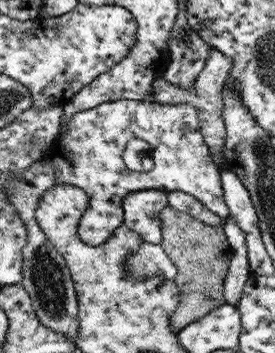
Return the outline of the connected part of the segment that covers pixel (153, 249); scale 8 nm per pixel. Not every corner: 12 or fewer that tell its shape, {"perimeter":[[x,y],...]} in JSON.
{"perimeter":[[142,242],[128,255],[135,279],[161,276],[173,280],[176,265],[163,246]]}

